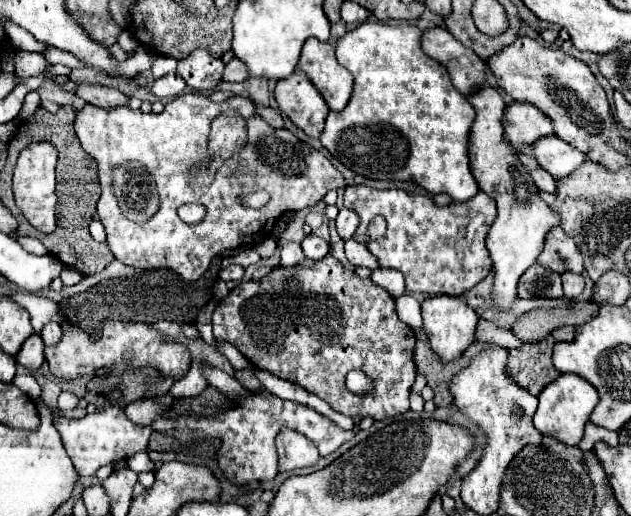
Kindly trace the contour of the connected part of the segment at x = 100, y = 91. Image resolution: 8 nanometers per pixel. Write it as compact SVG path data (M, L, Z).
M77 84L77 96L87 100L89 104L95 104L99 108L111 110L117 106L127 106L129 96L115 88L105 88L105 86L91 86L91 84Z

